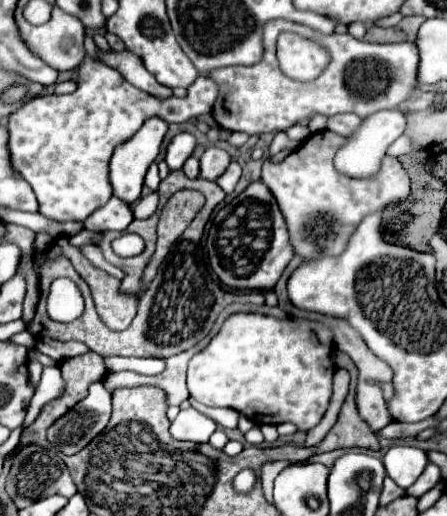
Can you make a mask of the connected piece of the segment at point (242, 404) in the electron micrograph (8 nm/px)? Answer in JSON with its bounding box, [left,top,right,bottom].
[187,314,333,430]

